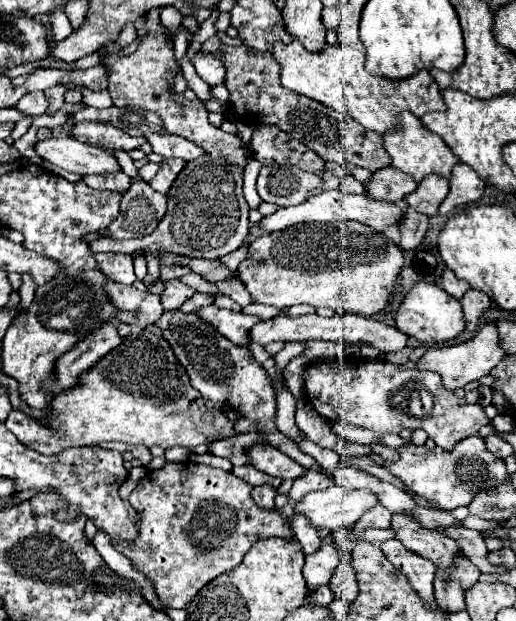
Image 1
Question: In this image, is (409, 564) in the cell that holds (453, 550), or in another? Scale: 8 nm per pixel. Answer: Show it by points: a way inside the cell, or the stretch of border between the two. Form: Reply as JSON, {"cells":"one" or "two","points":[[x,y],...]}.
{"cells":"two","points":[[395,538],[401,543],[401,546],[404,546],[405,550],[412,551],[413,554],[428,559],[437,569]]}

